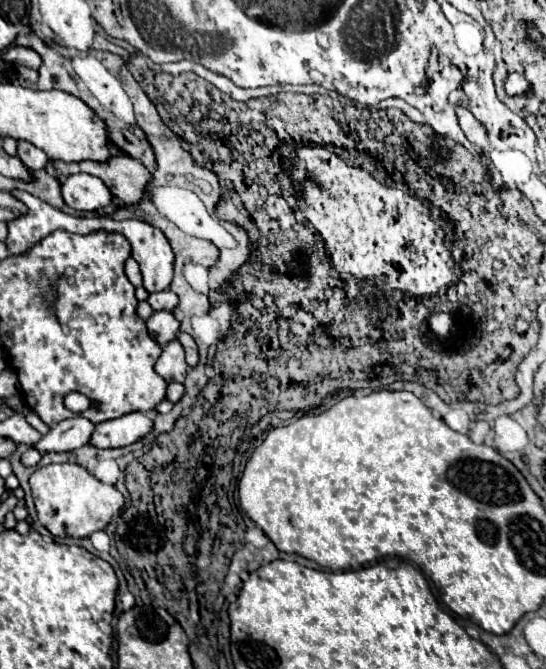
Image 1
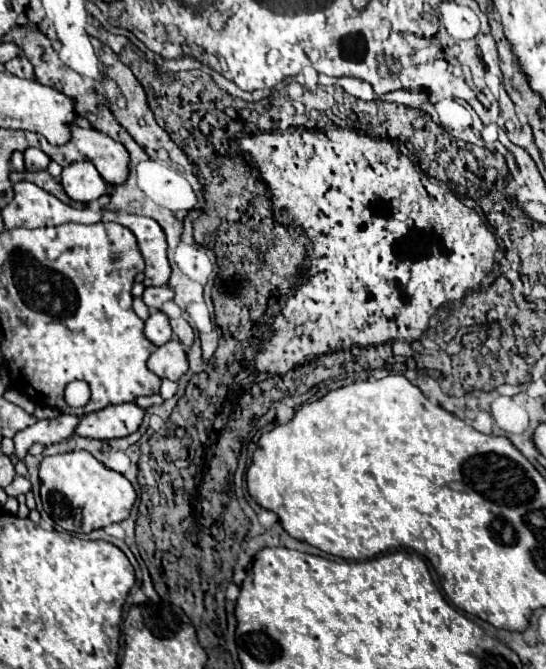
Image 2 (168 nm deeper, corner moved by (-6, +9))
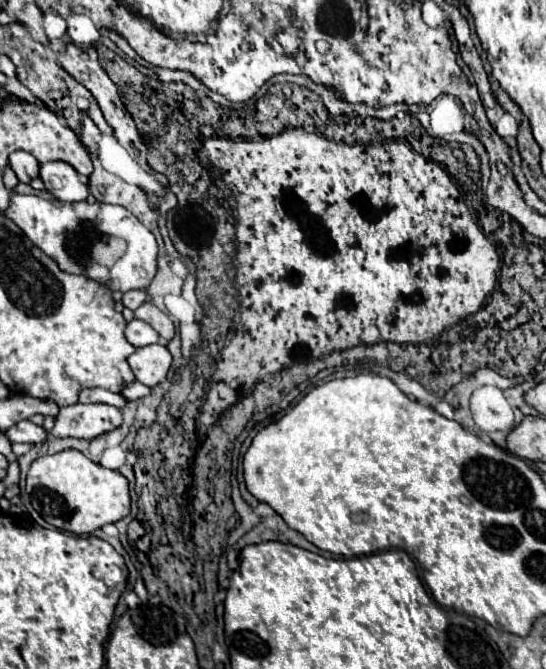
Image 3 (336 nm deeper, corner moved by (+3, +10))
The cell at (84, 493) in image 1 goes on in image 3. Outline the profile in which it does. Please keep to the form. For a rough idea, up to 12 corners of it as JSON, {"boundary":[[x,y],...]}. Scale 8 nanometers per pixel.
{"boundary":[[78,450],[40,456],[34,510],[90,534],[130,514],[128,480]]}

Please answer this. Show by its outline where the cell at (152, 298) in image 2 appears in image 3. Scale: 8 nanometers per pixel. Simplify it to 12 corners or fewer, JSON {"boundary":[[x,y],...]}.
{"boundary":[[128,290],[124,306],[136,310],[148,300],[146,290]]}

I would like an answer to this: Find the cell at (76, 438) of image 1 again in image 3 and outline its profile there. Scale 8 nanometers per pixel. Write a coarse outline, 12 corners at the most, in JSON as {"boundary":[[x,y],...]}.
{"boundary":[[30,420],[6,432],[10,442],[40,444],[48,432]]}

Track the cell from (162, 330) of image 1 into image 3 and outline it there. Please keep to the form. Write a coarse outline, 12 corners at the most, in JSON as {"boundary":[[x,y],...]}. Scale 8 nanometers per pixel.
{"boundary":[[134,318],[126,326],[132,346],[148,346],[160,340],[148,322]]}

